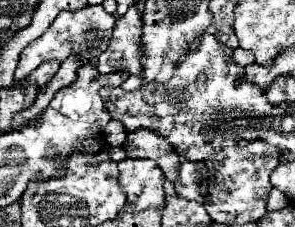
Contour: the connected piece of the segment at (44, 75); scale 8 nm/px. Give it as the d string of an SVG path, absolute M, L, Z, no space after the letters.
M55 60L46 61L29 76L29 82L37 82L37 86L45 86L53 76L55 72L59 70L59 62Z

